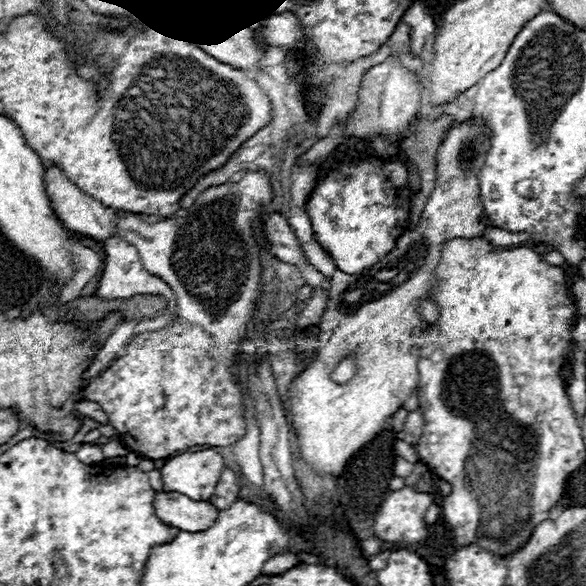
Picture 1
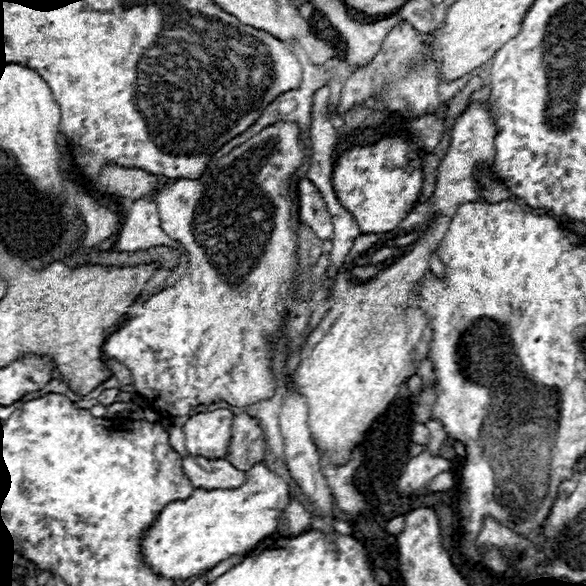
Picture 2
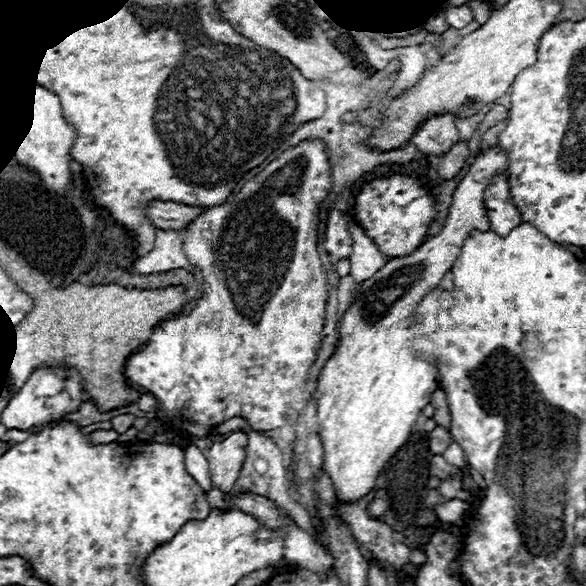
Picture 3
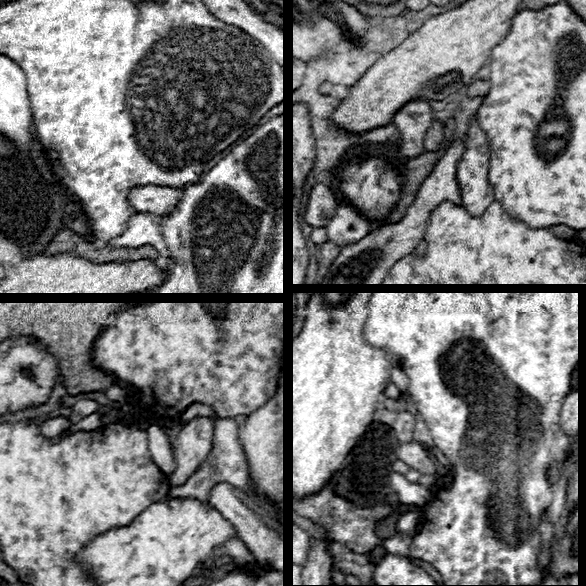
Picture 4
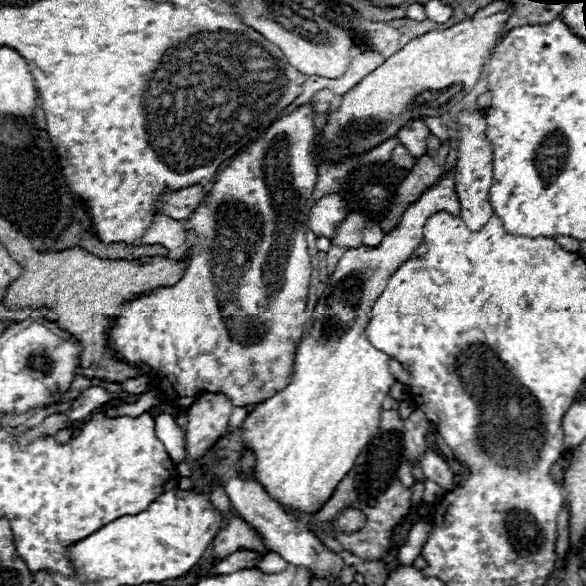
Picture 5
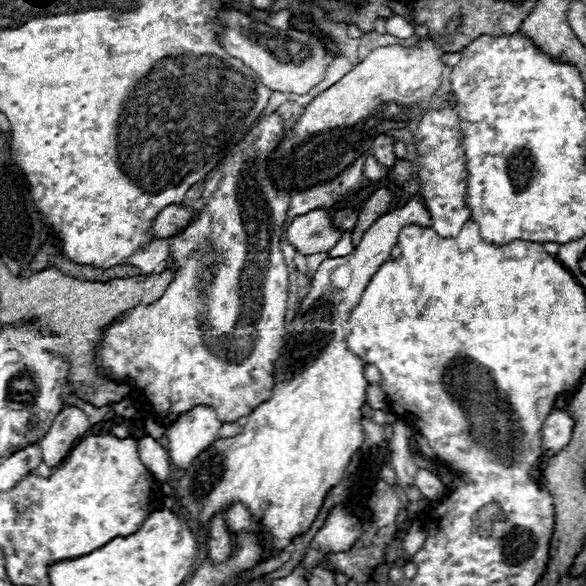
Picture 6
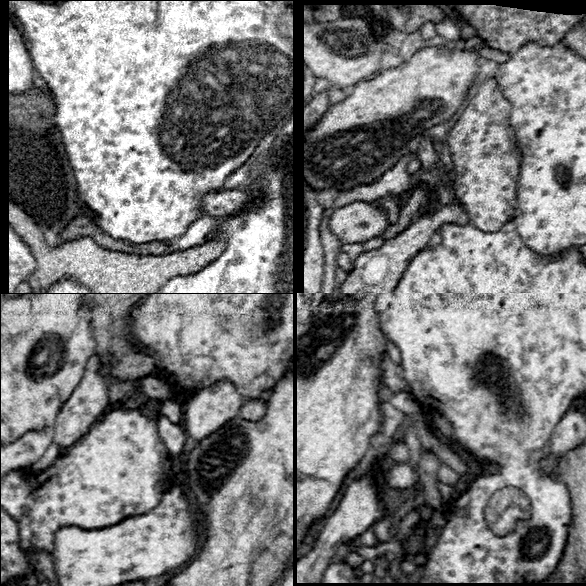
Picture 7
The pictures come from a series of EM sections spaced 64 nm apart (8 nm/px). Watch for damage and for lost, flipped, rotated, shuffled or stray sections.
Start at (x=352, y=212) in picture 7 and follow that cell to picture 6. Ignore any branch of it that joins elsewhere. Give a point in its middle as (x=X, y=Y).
(x=312, y=233)

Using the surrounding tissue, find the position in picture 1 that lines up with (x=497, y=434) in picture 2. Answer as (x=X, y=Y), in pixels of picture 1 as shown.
(x=480, y=470)

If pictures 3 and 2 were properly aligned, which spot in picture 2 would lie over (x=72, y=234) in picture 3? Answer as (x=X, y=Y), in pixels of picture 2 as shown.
(x=53, y=209)

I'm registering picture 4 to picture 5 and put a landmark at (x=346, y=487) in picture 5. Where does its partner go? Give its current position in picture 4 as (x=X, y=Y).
(x=337, y=486)

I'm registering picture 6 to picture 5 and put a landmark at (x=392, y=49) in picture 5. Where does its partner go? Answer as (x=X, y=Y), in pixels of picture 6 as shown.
(x=356, y=60)

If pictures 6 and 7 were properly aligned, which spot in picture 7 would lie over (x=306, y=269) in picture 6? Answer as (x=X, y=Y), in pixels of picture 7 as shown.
(x=342, y=259)

